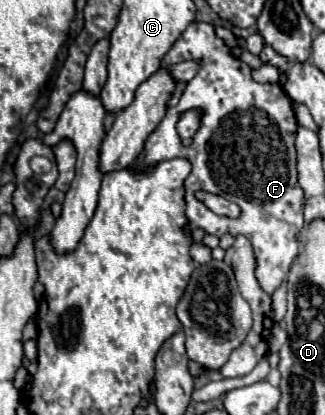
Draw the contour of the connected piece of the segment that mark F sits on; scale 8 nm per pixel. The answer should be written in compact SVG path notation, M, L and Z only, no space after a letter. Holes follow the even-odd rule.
M194 22L186 28L186 32L178 38L178 42L172 46L172 50L164 56L164 64L178 64L198 60L200 70L198 74L186 84L178 106L168 108L162 122L156 126L156 130L148 136L144 146L144 156L138 160L136 168L140 172L146 172L146 168L152 168L160 160L168 160L174 156L184 156L192 162L192 172L186 180L186 234L192 234L194 230L204 230L206 234L222 236L222 234L244 234L254 248L256 254L256 278L260 286L272 294L280 282L288 276L288 270L300 250L298 234L304 228L302 218L302 190L296 180L296 150L294 150L294 134L296 134L296 116L292 110L292 100L286 96L284 88L280 84L258 84L250 76L250 66L236 58L230 50L230 46L216 36L212 24ZM186 110L200 110L200 128L192 136L192 144L184 146L180 140L180 134L176 130L178 116ZM196 192L210 192L216 196L222 196L226 200L236 202L242 208L242 214L238 218L224 218L214 214L196 198Z

